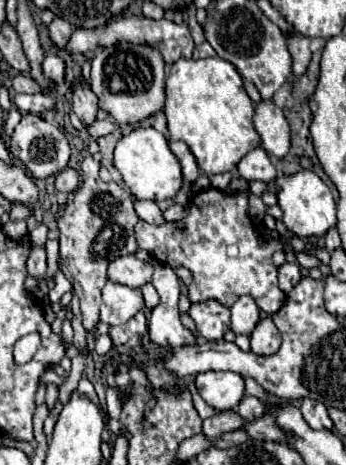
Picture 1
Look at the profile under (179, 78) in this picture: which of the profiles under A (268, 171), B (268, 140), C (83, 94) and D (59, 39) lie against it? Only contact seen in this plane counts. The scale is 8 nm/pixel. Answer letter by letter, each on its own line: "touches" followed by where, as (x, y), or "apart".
A: touches (245, 155)
B: touches (254, 126)
C: apart
D: apart

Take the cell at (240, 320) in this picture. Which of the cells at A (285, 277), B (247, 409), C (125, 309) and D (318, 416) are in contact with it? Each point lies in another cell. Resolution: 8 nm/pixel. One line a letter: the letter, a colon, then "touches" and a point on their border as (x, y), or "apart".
A: apart
B: apart
C: apart
D: apart

